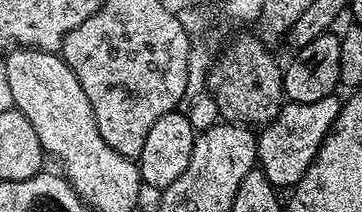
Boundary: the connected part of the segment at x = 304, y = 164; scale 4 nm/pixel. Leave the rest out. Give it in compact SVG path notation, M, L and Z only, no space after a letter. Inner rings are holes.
M337 94L327 95L321 100L294 102L289 100L280 108L274 121L265 124L257 134L256 158L259 170L277 189L290 189L302 179L306 169L313 163L317 151L332 129L342 106Z

